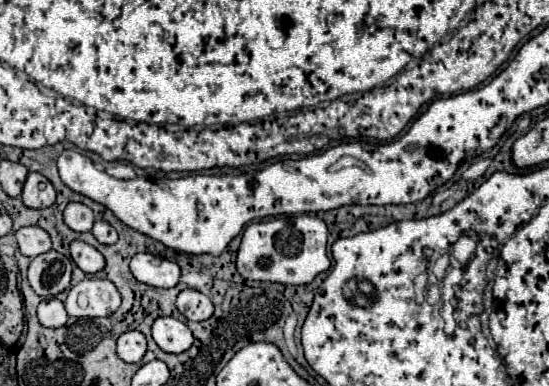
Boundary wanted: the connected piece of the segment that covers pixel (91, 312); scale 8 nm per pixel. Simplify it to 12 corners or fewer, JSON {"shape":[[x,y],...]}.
{"shape":[[85,278],[65,300],[69,316],[113,314],[121,296],[113,282]]}

